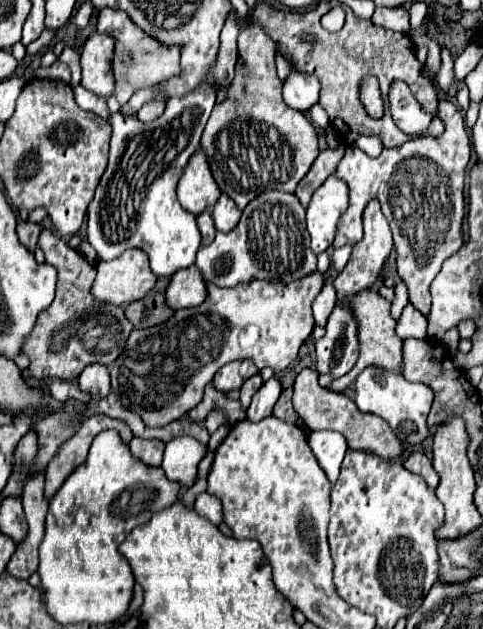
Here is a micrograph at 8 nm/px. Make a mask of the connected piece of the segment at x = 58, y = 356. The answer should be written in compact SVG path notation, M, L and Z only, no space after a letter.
M44 229L38 239L38 247L44 251L46 263L58 269L56 297L48 309L38 315L38 321L22 345L22 353L30 357L30 373L36 379L76 379L90 363L110 365L124 351L126 339L132 331L130 321L124 315L124 307L96 301L90 293L96 267L88 265L84 257L72 249L54 231Z

